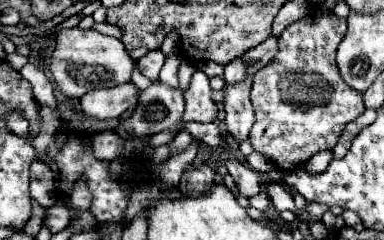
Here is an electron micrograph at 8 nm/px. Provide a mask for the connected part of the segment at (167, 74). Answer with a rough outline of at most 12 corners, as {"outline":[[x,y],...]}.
{"outline":[[167,55],[159,81],[167,87],[181,89],[177,81],[179,55]]}

